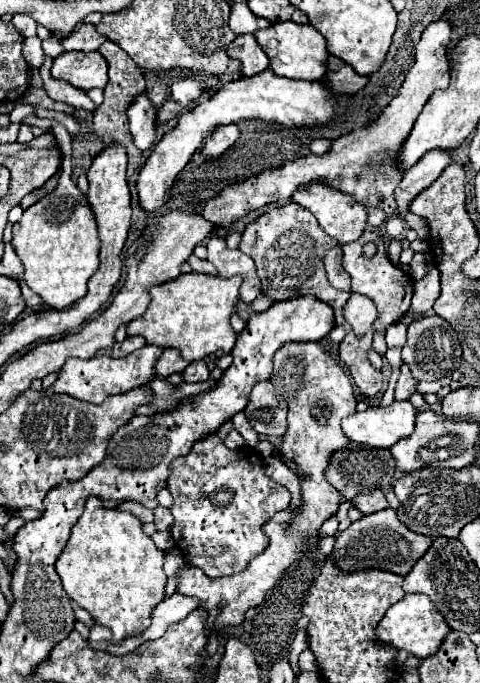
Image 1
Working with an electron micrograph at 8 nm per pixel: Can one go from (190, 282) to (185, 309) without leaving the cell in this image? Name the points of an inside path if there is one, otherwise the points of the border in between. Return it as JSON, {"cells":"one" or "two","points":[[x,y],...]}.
{"cells":"one","points":[[188,296]]}

